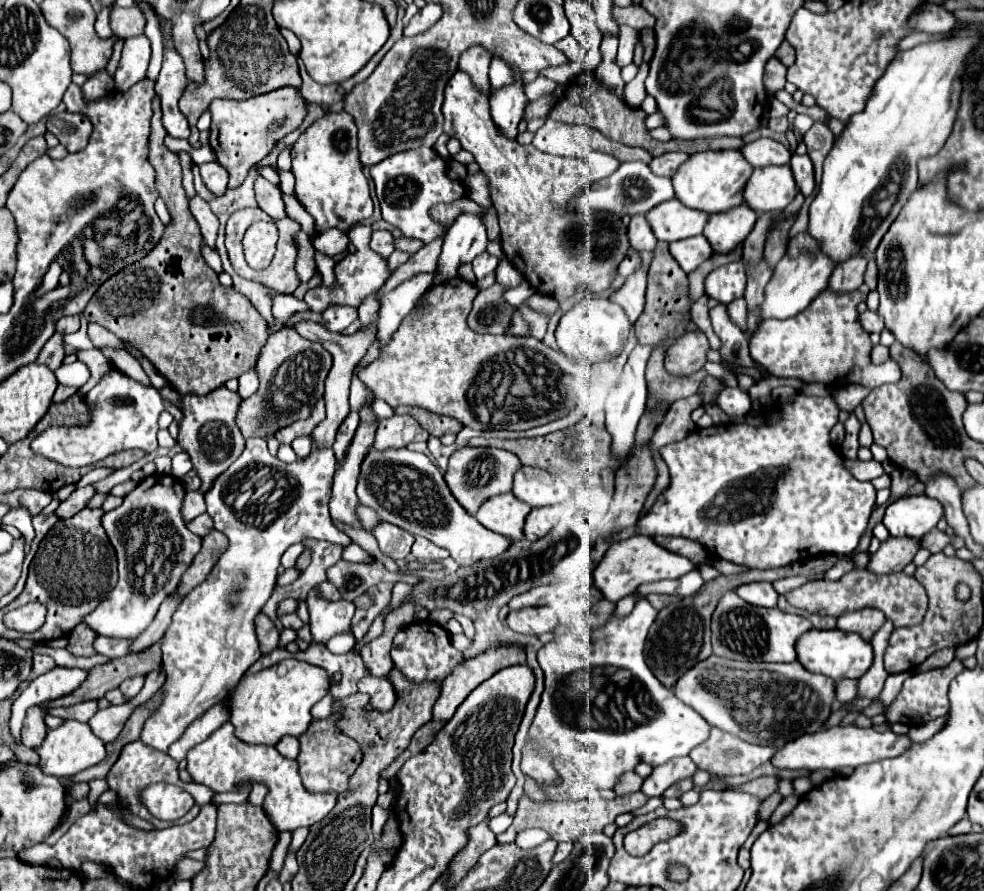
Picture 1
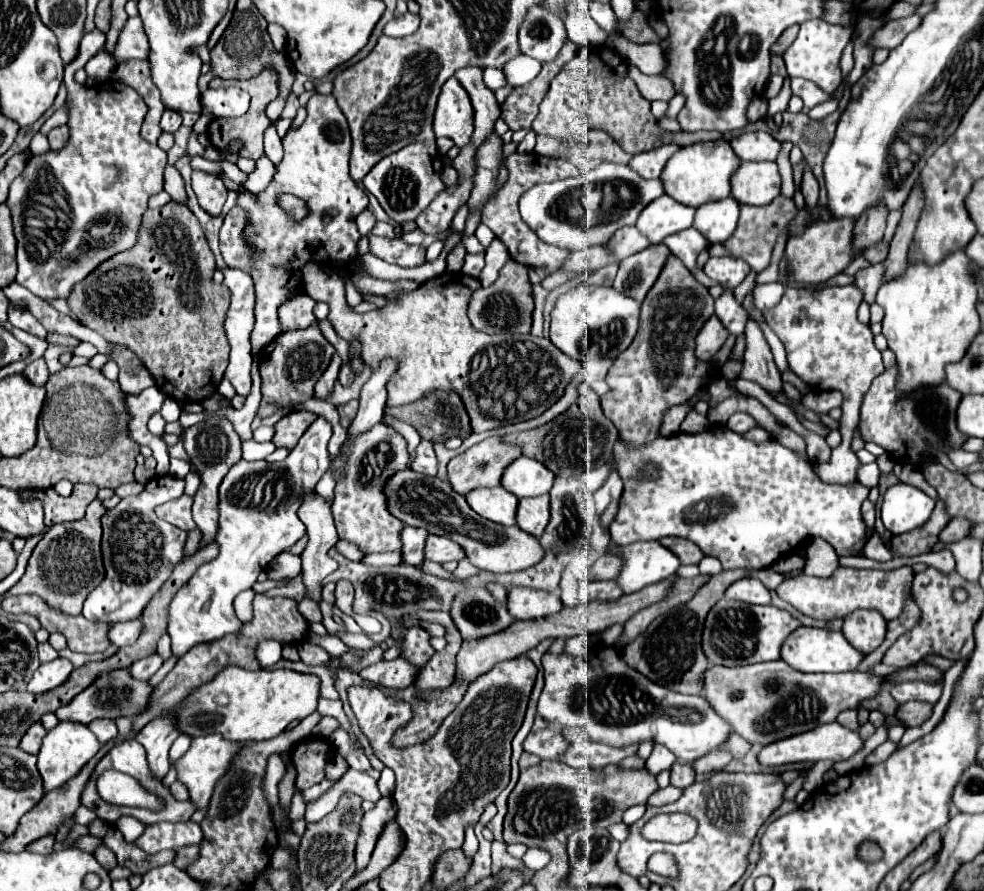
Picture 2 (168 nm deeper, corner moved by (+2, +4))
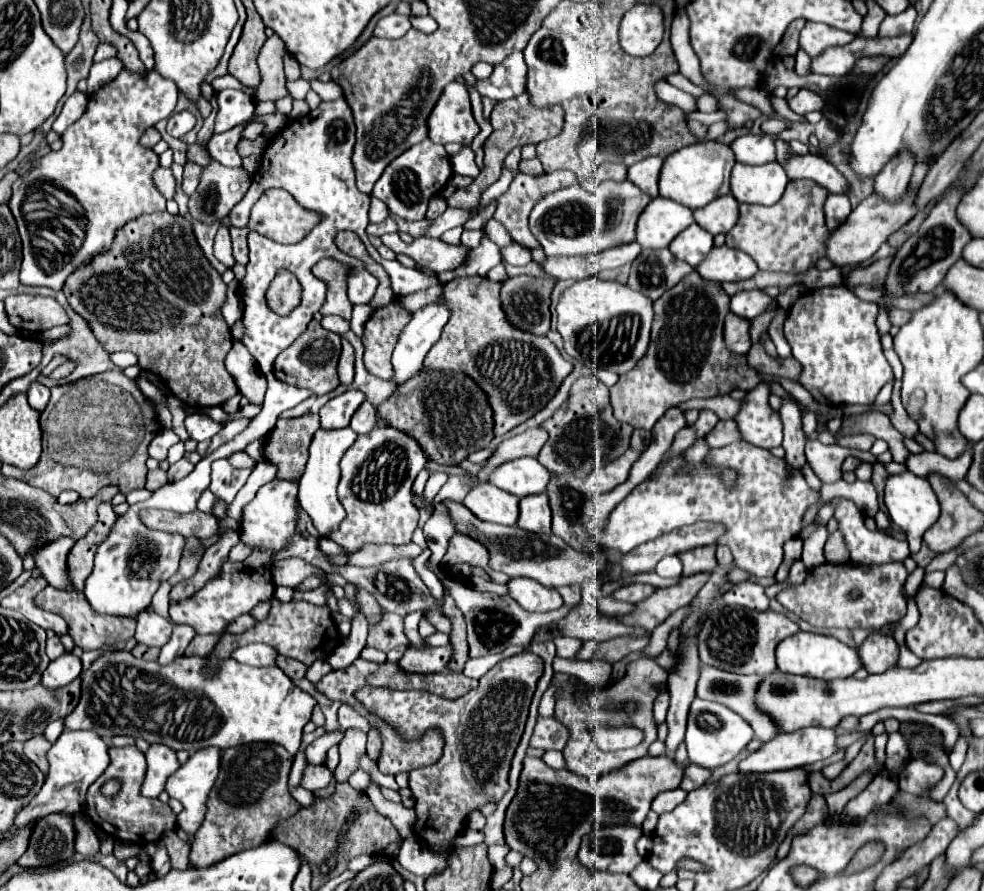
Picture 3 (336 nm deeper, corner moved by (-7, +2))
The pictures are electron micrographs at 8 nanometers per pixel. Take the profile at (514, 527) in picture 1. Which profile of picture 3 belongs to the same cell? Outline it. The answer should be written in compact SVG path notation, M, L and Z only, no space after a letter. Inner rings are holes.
M487 482L471 488L463 500L463 506L467 506L479 520L505 526L515 526L519 516L519 498Z

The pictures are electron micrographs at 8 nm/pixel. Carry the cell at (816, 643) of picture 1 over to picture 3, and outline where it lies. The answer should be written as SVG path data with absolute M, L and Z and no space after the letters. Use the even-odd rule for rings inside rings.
M797 632L785 638L783 642L779 642L775 650L775 658L777 658L777 668L785 674L799 674L799 676L811 676L821 680L849 678L861 668L861 660L855 648L849 648L831 636L821 636L811 632Z

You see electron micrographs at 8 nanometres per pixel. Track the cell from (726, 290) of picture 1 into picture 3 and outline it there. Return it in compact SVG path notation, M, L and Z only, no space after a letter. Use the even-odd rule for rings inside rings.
M713 246L709 256L697 266L697 272L705 280L713 282L739 282L755 276L757 264L741 250L729 246Z

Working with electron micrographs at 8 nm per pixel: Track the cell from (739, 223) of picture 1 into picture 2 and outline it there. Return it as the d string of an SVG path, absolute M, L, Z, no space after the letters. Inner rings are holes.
M734 198L708 202L706 206L700 206L696 210L694 228L710 244L722 244L734 234L738 216L740 216L740 204Z

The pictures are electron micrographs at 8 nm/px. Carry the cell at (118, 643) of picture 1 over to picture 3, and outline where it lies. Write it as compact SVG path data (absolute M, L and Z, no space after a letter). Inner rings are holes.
M153 610L141 612L139 616L135 616L137 620L137 632L135 638L139 644L145 646L165 646L173 634L173 622L155 614Z

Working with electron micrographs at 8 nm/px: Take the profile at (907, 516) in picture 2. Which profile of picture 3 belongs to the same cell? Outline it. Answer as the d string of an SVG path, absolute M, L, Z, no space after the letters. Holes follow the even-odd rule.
M905 470L901 474L891 474L887 478L885 484L885 506L889 510L889 518L893 524L897 524L905 534L907 534L907 542L911 548L911 554L917 554L921 548L921 540L925 530L935 524L935 520L939 518L939 504L937 504L937 496L933 492L933 488L929 486L927 478L915 476L913 472Z

